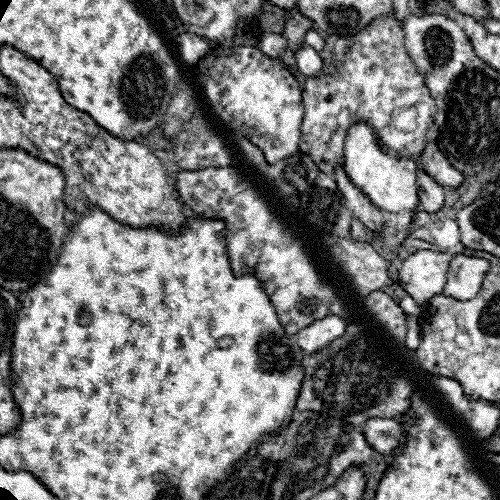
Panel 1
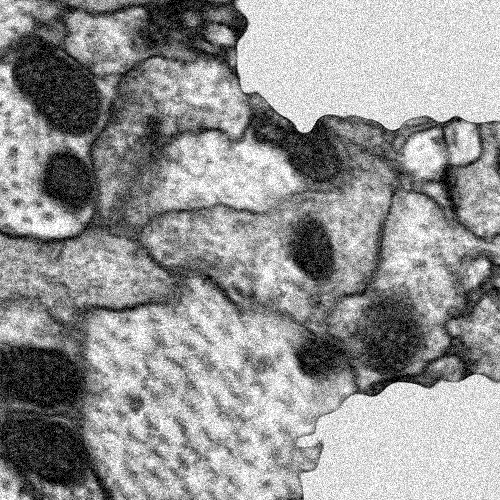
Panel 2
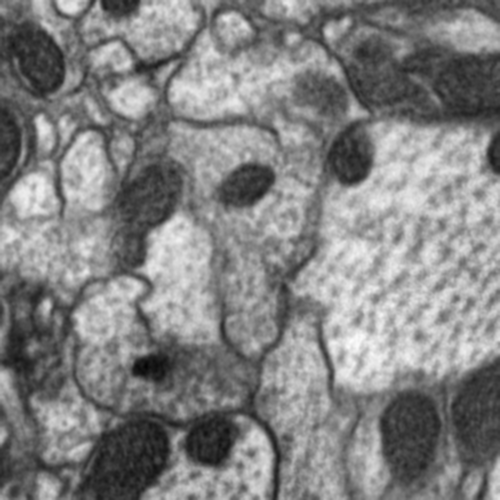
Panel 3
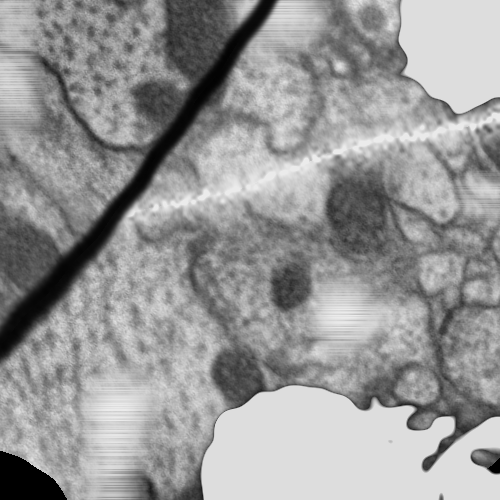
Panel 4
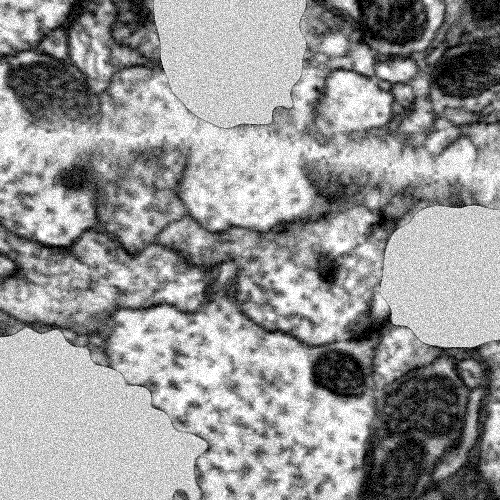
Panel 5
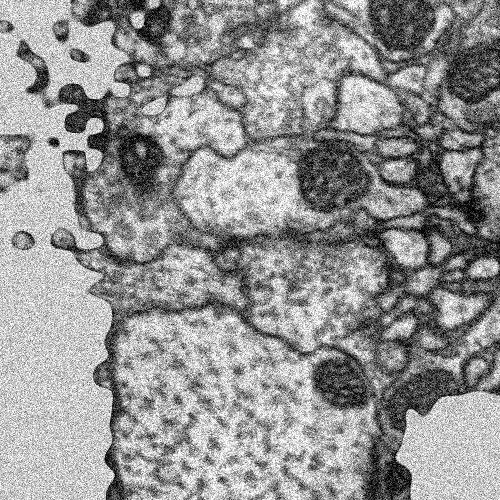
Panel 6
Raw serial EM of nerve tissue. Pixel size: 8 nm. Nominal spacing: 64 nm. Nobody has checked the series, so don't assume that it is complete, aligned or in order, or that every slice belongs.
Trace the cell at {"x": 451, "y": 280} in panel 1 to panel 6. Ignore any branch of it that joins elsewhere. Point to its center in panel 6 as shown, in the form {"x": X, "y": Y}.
{"x": 457, "y": 167}

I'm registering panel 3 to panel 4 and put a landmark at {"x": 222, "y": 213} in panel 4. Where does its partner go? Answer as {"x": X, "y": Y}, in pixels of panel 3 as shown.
{"x": 250, "y": 276}

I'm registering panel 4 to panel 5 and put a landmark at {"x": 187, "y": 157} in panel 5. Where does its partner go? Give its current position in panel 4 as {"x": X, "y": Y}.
{"x": 222, "y": 127}

